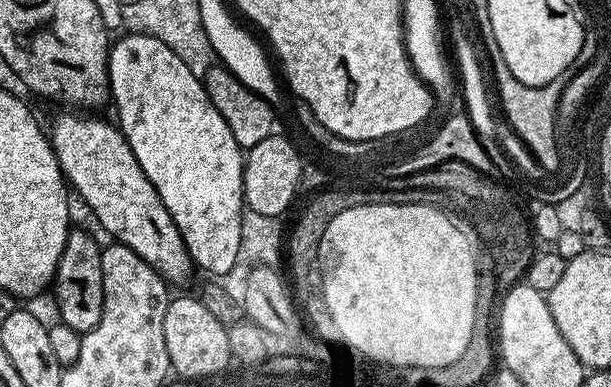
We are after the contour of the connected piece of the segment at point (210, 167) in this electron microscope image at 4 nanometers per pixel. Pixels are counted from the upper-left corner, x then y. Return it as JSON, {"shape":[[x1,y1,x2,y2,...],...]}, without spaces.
{"shape":[[132,32,122,33,121,36,122,38,118,42,116,39,109,47,109,92,112,105,117,105,118,119,116,118,116,121,119,123,119,129,125,135,125,142,131,148,131,152,135,152,135,160,139,160,147,180,151,180,155,192,159,192,167,212,171,212,171,216,183,236,185,247,188,248,189,254,193,258,194,267,201,269,202,266,209,274,224,276,227,272,231,272,231,268,235,268,235,256,239,256,241,215,245,201,245,193,243,192,245,160,241,145,235,140,235,136,231,136,231,128,227,128,227,120,223,120,223,116,219,116,215,104,211,104,205,91,204,81,195,77,191,68,187,68,187,64,183,64,183,60,179,60,179,56,175,56,175,52,171,52,171,48,167,48,167,44,163,44,163,40,150,34,134,34]]}

